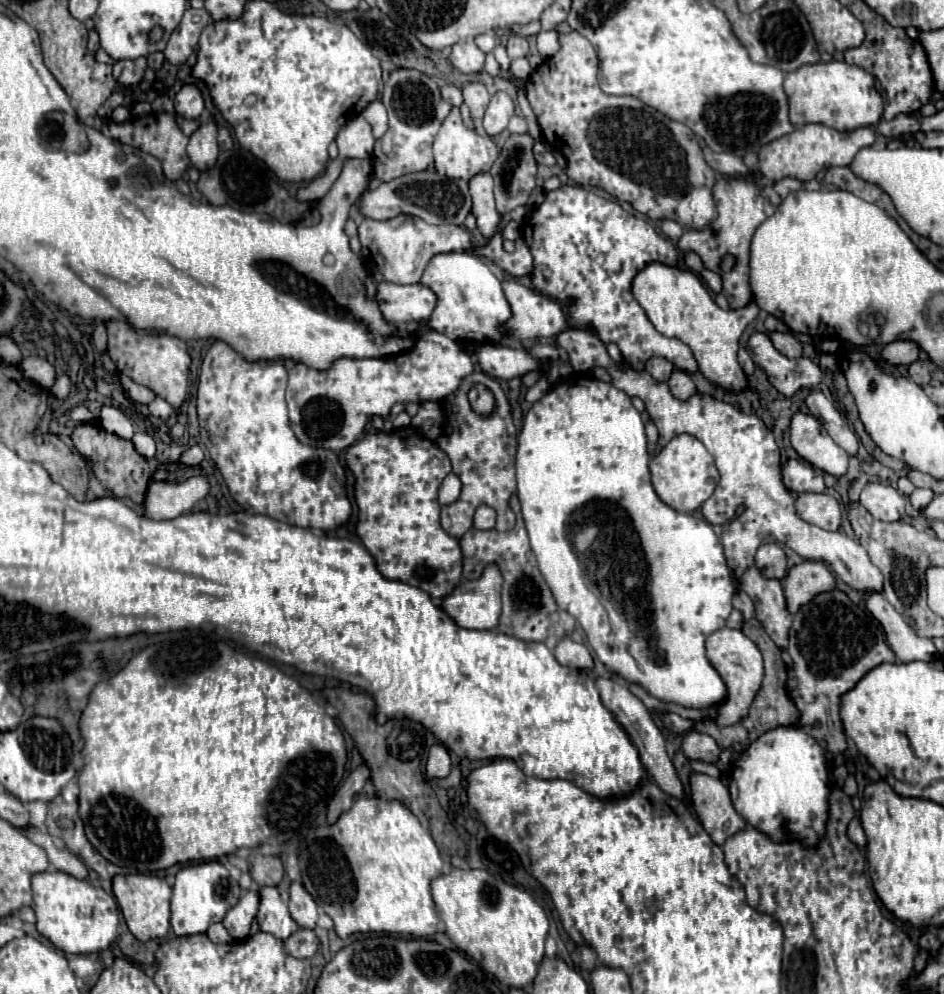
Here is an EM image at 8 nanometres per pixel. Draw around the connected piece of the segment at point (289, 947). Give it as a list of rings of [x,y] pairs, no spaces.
[[[299,928],[285,940],[287,954],[293,954],[295,958],[311,958],[317,952],[317,948],[319,948],[319,938],[315,936],[313,930],[307,928]]]

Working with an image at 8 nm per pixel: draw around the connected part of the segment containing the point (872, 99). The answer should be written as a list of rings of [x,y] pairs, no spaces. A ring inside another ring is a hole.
[[[831,60],[805,64],[785,74],[783,88],[789,98],[789,120],[793,126],[823,124],[845,132],[861,126],[875,126],[883,114],[883,100],[873,86],[873,76],[847,62]]]

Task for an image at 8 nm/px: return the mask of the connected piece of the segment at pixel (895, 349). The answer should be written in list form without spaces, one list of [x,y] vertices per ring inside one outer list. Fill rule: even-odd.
[[[895,340],[891,344],[887,344],[881,352],[881,358],[889,364],[911,364],[915,360],[919,360],[919,354],[921,354],[921,348],[917,342],[913,340]]]

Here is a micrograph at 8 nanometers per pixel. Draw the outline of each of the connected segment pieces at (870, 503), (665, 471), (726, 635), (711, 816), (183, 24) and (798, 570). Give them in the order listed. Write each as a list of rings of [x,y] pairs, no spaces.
[[[881,482],[865,484],[859,502],[861,506],[867,508],[867,512],[873,518],[885,520],[885,522],[901,520],[901,516],[905,514],[905,506],[907,506],[905,496],[901,496],[893,486],[881,484]]]
[[[679,434],[673,438],[649,464],[651,468],[651,482],[657,496],[671,508],[679,512],[693,512],[701,508],[701,504],[713,494],[719,482],[719,472],[715,468],[713,456],[705,450],[697,438],[691,434]]]
[[[721,628],[721,630],[713,632],[711,636],[707,636],[705,648],[707,648],[707,660],[719,672],[719,676],[723,678],[723,682],[727,686],[725,700],[713,706],[715,712],[717,712],[717,716],[713,720],[719,726],[735,724],[747,714],[747,708],[749,708],[755,692],[761,686],[761,678],[763,678],[761,652],[757,650],[757,646],[741,630],[731,630],[731,628]]]
[[[691,774],[691,790],[697,818],[717,846],[723,846],[729,834],[747,826],[747,822],[733,808],[729,788],[719,778]]]
[[[195,8],[185,10],[183,20],[179,22],[177,30],[171,34],[167,42],[167,48],[163,52],[165,58],[175,66],[183,64],[193,54],[199,34],[209,22],[211,22],[211,16],[207,10],[195,10]]]
[[[805,560],[793,566],[781,582],[783,582],[787,610],[791,614],[795,614],[799,606],[809,602],[815,594],[837,586],[827,564],[815,562],[815,560]]]

